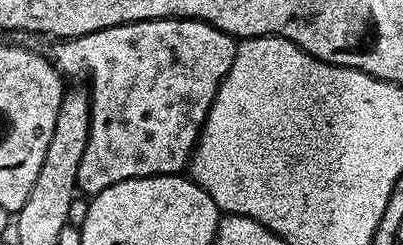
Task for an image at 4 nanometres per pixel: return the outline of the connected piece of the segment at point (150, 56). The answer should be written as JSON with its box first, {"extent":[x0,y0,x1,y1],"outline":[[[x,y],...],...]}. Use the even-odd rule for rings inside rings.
{"extent":[49,20,236,197],"outline":[[[146,20],[145,22],[133,22],[132,24],[118,24],[105,30],[97,30],[93,34],[74,36],[71,40],[59,40],[49,51],[49,59],[60,74],[64,77],[91,76],[89,91],[91,94],[91,129],[89,130],[89,142],[85,146],[85,158],[81,158],[81,166],[77,166],[78,191],[87,192],[88,197],[96,196],[101,190],[109,186],[117,186],[117,182],[125,182],[129,178],[138,176],[174,176],[182,173],[188,167],[191,153],[195,151],[195,143],[203,129],[205,118],[213,106],[213,98],[225,78],[229,74],[229,66],[233,66],[236,37],[225,34],[213,26],[209,26],[200,20]]]}

